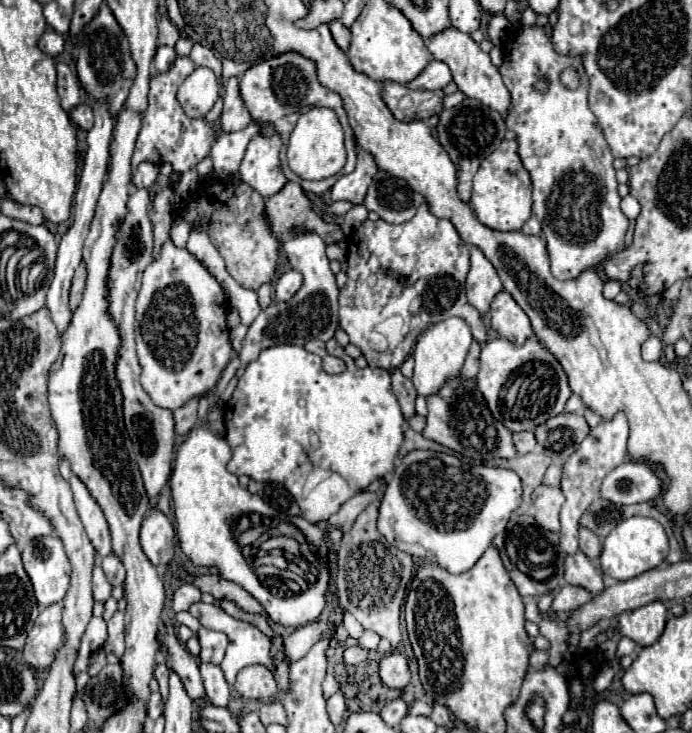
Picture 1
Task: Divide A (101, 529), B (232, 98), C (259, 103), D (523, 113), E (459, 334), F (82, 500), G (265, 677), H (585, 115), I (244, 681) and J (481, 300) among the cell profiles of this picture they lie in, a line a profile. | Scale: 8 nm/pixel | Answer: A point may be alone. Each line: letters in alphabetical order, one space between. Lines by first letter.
A F
B
C
D H
E
G I
J

